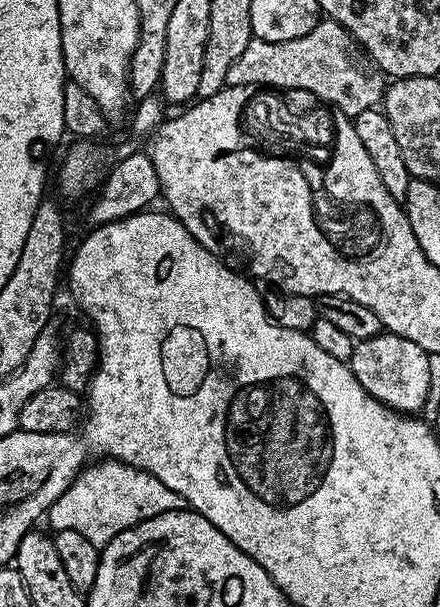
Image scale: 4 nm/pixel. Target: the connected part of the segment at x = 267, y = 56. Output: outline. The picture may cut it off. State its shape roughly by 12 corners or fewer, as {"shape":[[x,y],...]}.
{"shape":[[338,22],[251,38],[226,85],[300,90],[354,119],[383,101]]}

